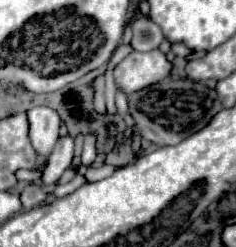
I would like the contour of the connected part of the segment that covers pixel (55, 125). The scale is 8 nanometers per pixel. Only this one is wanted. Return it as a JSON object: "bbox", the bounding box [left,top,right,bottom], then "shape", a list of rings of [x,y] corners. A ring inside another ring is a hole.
{"bbox":[27,107,61,157],"shape":[[[33,107],[27,111],[27,119],[29,119],[29,137],[33,143],[33,149],[41,157],[47,157],[59,139],[61,121],[57,111],[49,107]]]}

